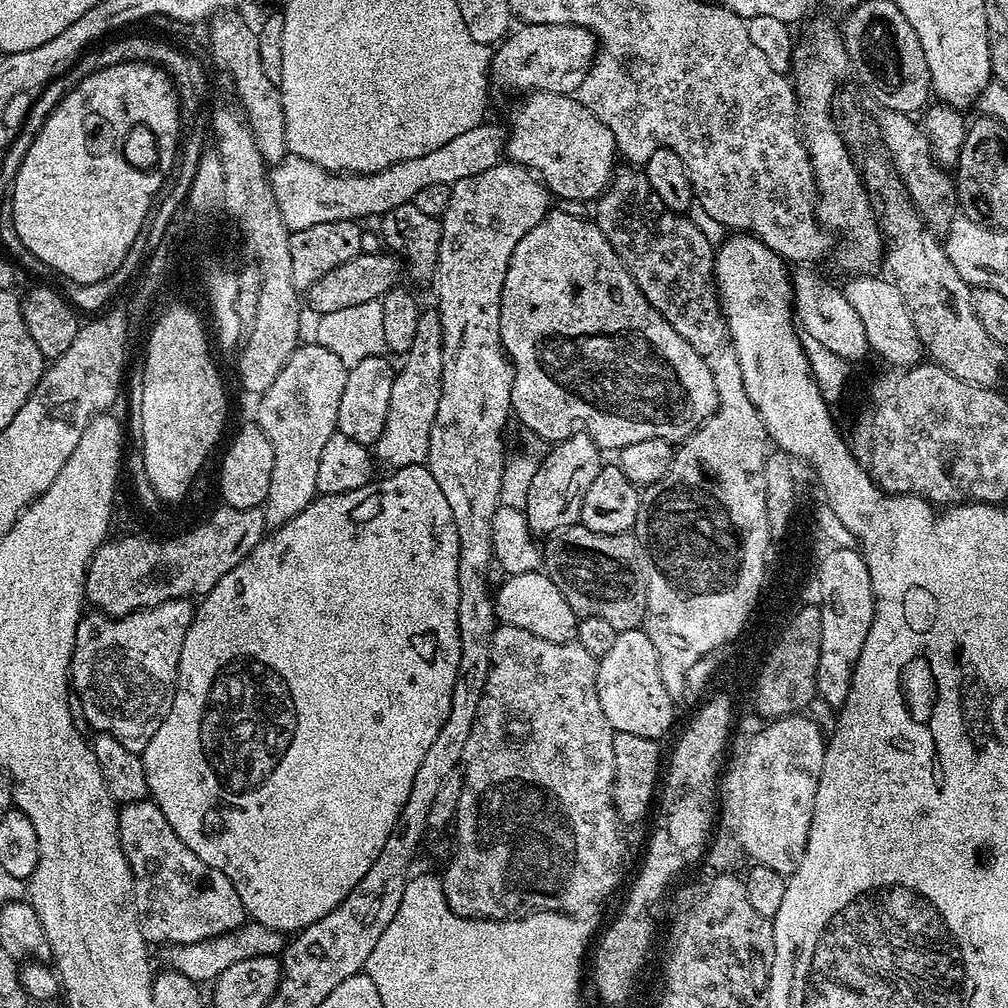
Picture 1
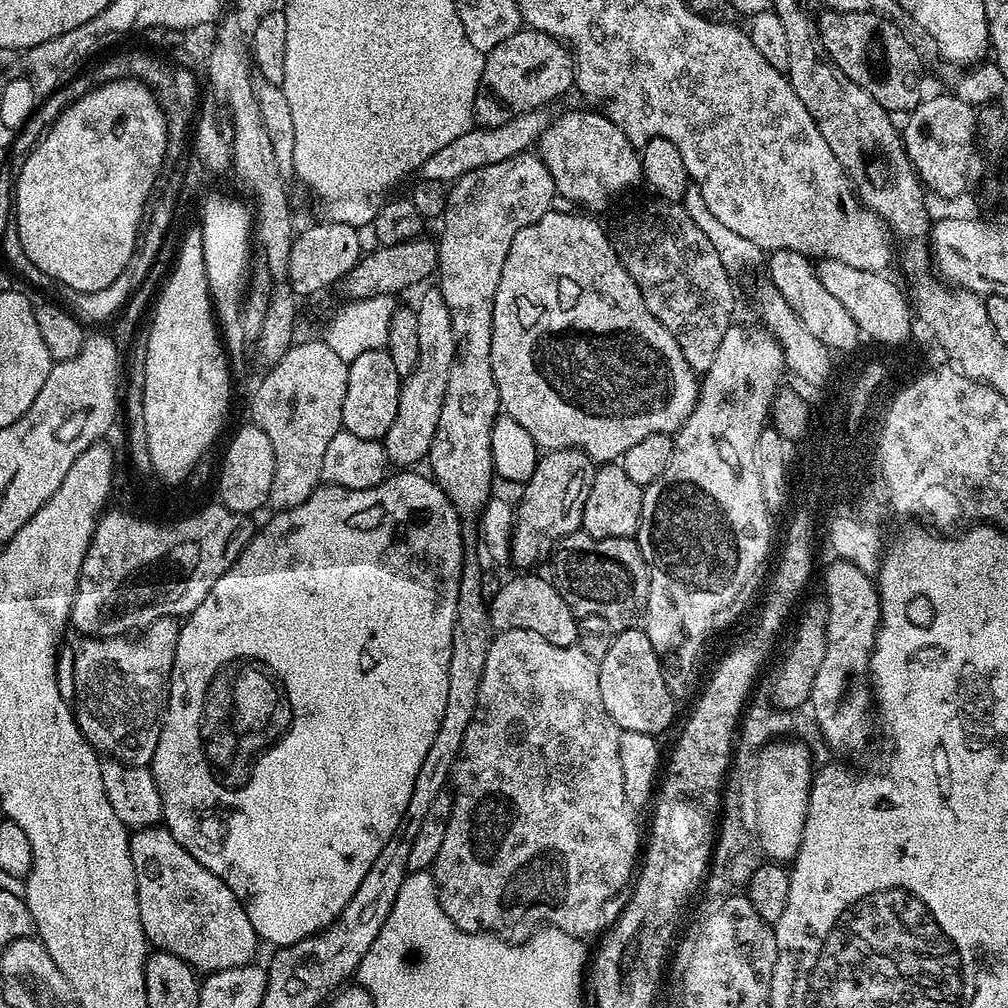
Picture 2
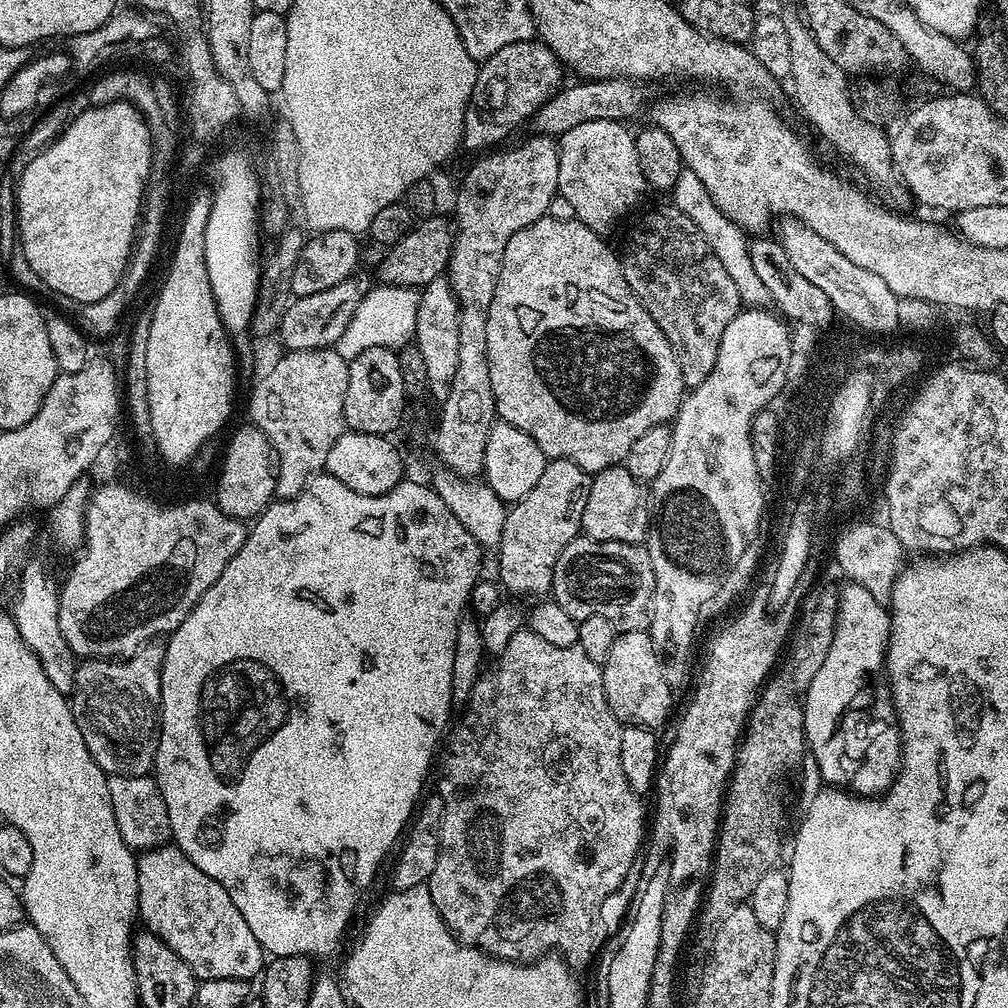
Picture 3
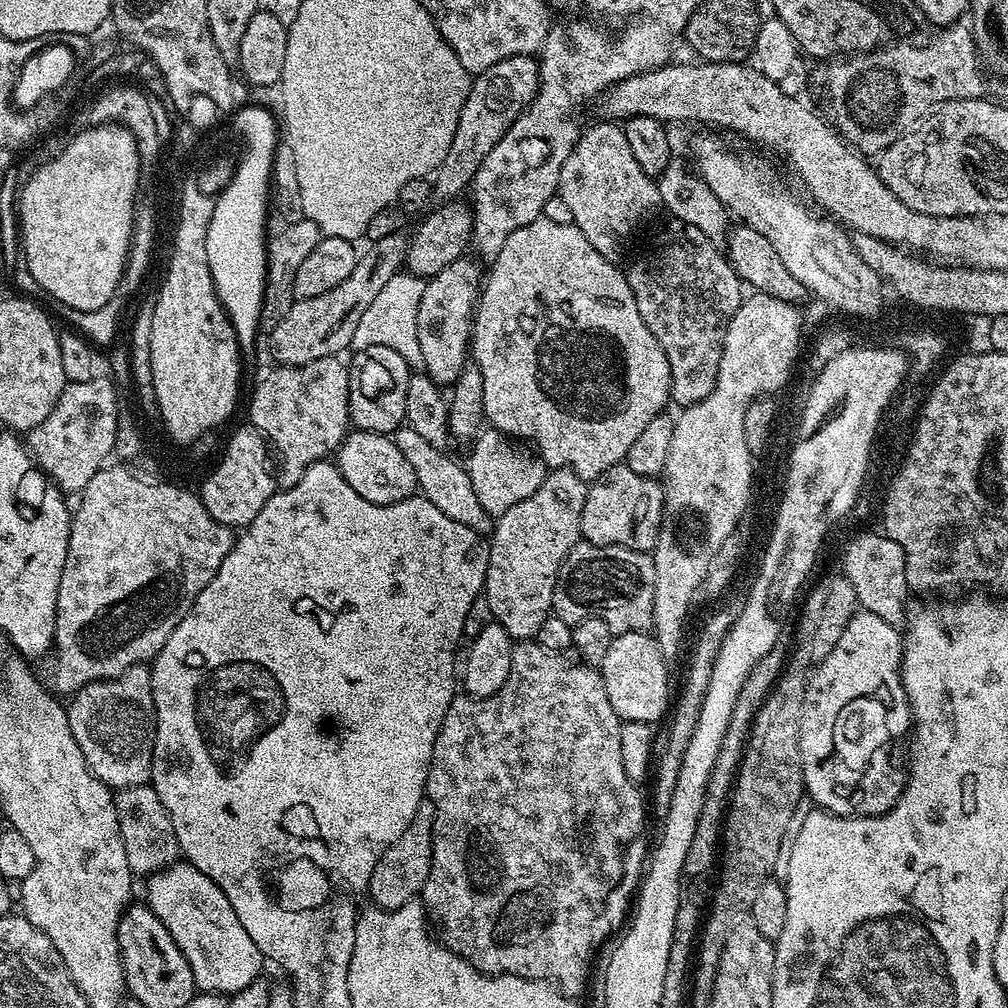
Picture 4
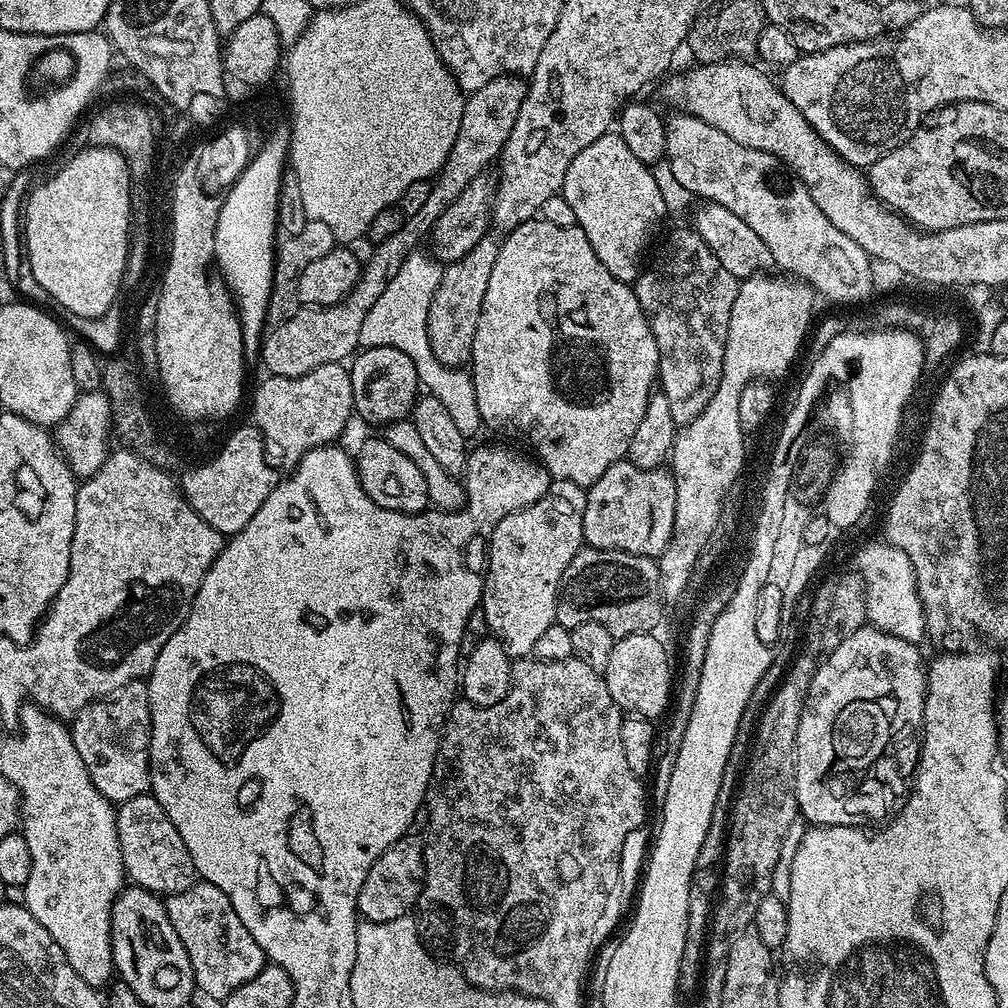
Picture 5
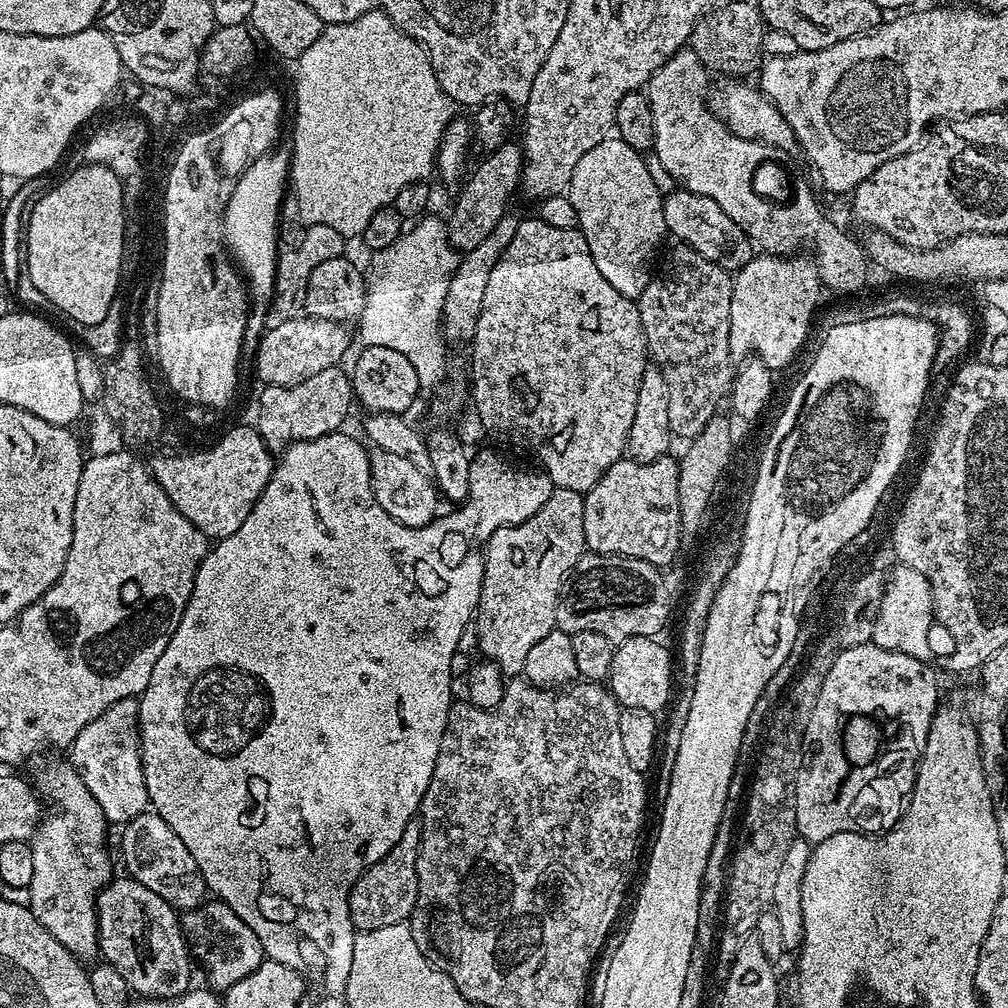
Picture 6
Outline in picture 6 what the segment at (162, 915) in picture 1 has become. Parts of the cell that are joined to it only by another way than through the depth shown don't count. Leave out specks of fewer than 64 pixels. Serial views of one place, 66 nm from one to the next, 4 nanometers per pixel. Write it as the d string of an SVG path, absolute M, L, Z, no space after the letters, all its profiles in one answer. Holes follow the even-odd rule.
M209 899L199 908L185 911L182 916L182 927L184 939L188 941L195 963L199 967L201 964L205 974L208 975L207 987L217 993L224 993L227 988L234 986L234 982L246 978L246 974L254 974L254 970L258 970L258 966L266 959L262 950L262 942L258 942L258 934L254 934L254 930L250 930L250 926L246 926L246 922L242 922L242 918L234 914L234 910L230 910L230 906L226 906L218 899Z

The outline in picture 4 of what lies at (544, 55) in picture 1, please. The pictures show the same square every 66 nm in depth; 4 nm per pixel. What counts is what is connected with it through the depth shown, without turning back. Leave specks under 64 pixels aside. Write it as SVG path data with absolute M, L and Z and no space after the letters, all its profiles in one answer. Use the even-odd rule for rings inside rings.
M507 56L473 79L466 106L462 106L462 114L458 117L458 130L454 130L450 150L431 177L432 195L437 201L454 200L469 191L486 154L502 142L502 134L506 134L506 130L510 130L510 126L514 126L516 119L527 110L539 88L540 65L532 56Z

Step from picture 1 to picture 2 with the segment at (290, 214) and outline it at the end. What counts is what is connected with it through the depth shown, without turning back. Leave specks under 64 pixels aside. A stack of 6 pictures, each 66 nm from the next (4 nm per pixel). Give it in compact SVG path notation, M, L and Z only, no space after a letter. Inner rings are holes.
M535 108L526 114L515 116L509 124L497 128L473 126L466 134L462 134L462 138L454 138L450 146L442 146L438 154L426 158L419 175L425 180L437 180L439 184L448 186L470 174L470 170L478 170L482 166L494 166L494 162L506 162L506 158L514 158L520 152L529 151L548 129L550 116L546 113L544 108Z

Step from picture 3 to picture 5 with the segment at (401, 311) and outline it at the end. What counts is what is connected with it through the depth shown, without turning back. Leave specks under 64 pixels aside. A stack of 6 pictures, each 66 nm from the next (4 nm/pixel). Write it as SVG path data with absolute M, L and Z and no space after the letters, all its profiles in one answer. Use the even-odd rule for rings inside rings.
M412 251L405 258L398 274L391 278L386 290L379 295L378 302L370 307L362 322L360 348L390 346L394 350L402 350L402 354L406 354L410 362L414 362L417 381L423 387L425 384L430 395L446 406L462 435L472 438L482 428L482 421L478 414L471 371L446 367L438 362L438 358L434 358L434 350L430 350L430 334L426 334L426 314L430 314L430 302L434 298L434 290L438 290L444 268L435 256L422 251Z

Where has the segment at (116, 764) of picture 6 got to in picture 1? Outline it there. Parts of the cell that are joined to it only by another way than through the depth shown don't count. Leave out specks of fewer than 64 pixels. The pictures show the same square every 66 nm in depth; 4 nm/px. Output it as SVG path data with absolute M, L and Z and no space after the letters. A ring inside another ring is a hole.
M183 598L181 600L167 600L153 608L141 608L139 612L132 612L129 616L111 617L103 614L95 614L96 616L85 615L80 621L80 625L76 627L76 641L74 642L74 650L72 651L72 666L70 669L70 684L80 695L80 708L84 711L84 716L88 719L88 724L97 733L113 736L118 738L118 742L122 742L126 746L126 750L137 754L143 753L144 745L148 743L156 733L157 726L163 722L164 716L168 712L168 707L172 705L172 694L176 690L176 675L178 674L178 658L182 654L182 642L186 638L186 630L192 621L194 604L191 599Z

